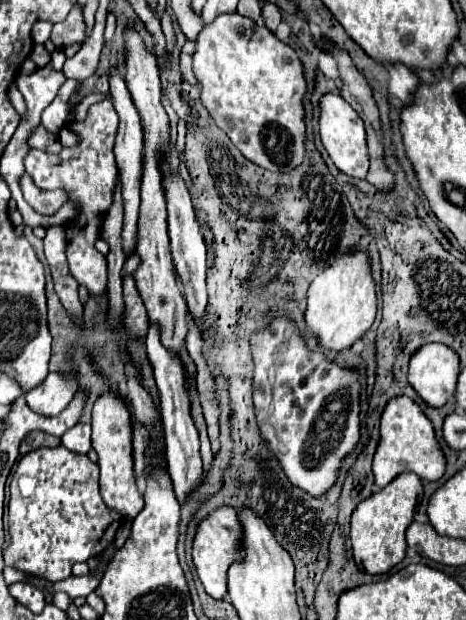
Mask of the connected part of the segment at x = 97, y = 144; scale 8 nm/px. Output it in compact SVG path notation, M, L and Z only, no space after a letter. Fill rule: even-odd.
M104 99L100 103L94 103L90 105L88 109L88 115L82 123L70 123L68 127L72 131L78 133L80 141L76 147L72 149L62 149L62 153L58 155L50 155L44 151L38 151L38 149L32 149L26 157L26 171L28 175L32 177L34 185L40 187L40 189L62 189L66 191L68 195L68 201L76 203L76 205L84 205L84 211L80 211L68 225L66 229L66 241L70 243L68 245L68 251L66 252L67 261L69 264L70 273L75 277L80 285L83 285L88 289L88 293L92 295L100 295L104 297L106 295L106 287L108 287L108 261L106 257L96 249L96 241L100 239L100 231L102 231L102 221L106 217L106 213L110 211L112 207L112 199L114 199L114 187L116 187L116 165L114 165L114 141L116 141L116 133L118 133L118 125L120 125L120 119L118 119L118 113L112 105L110 99Z

